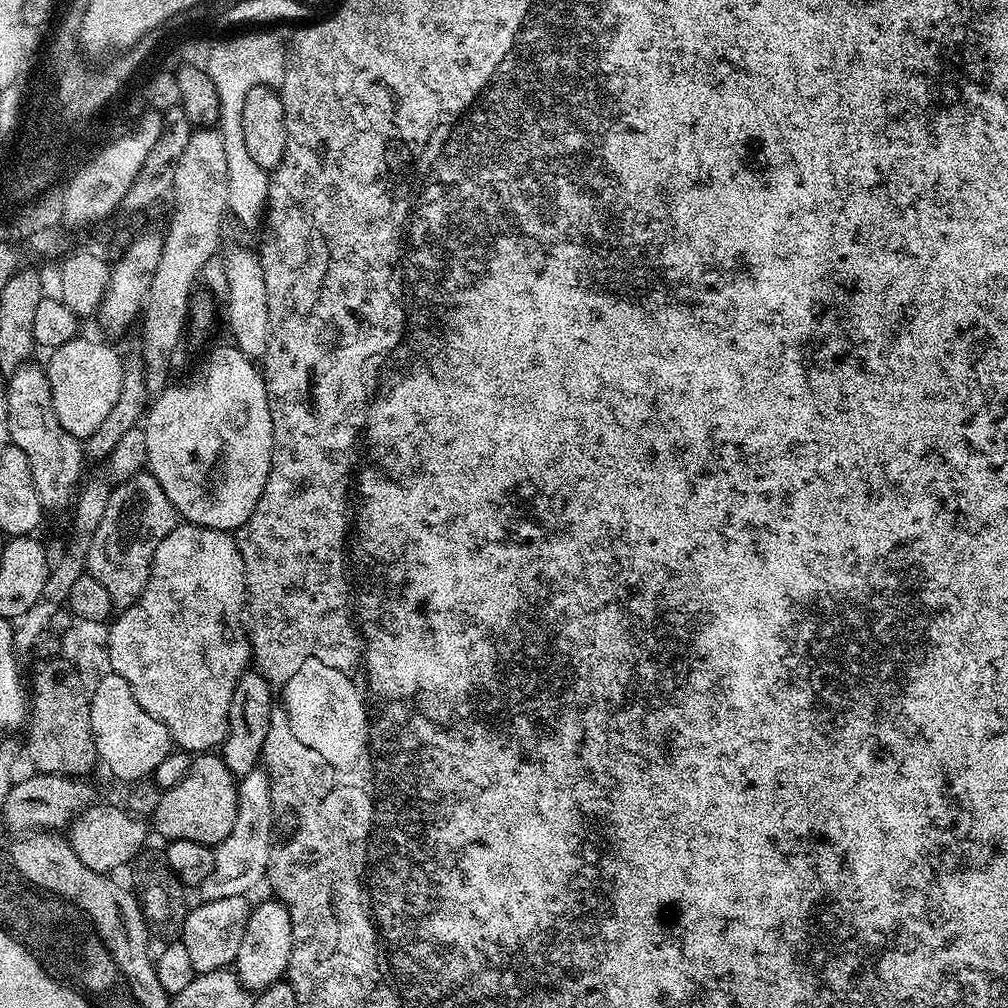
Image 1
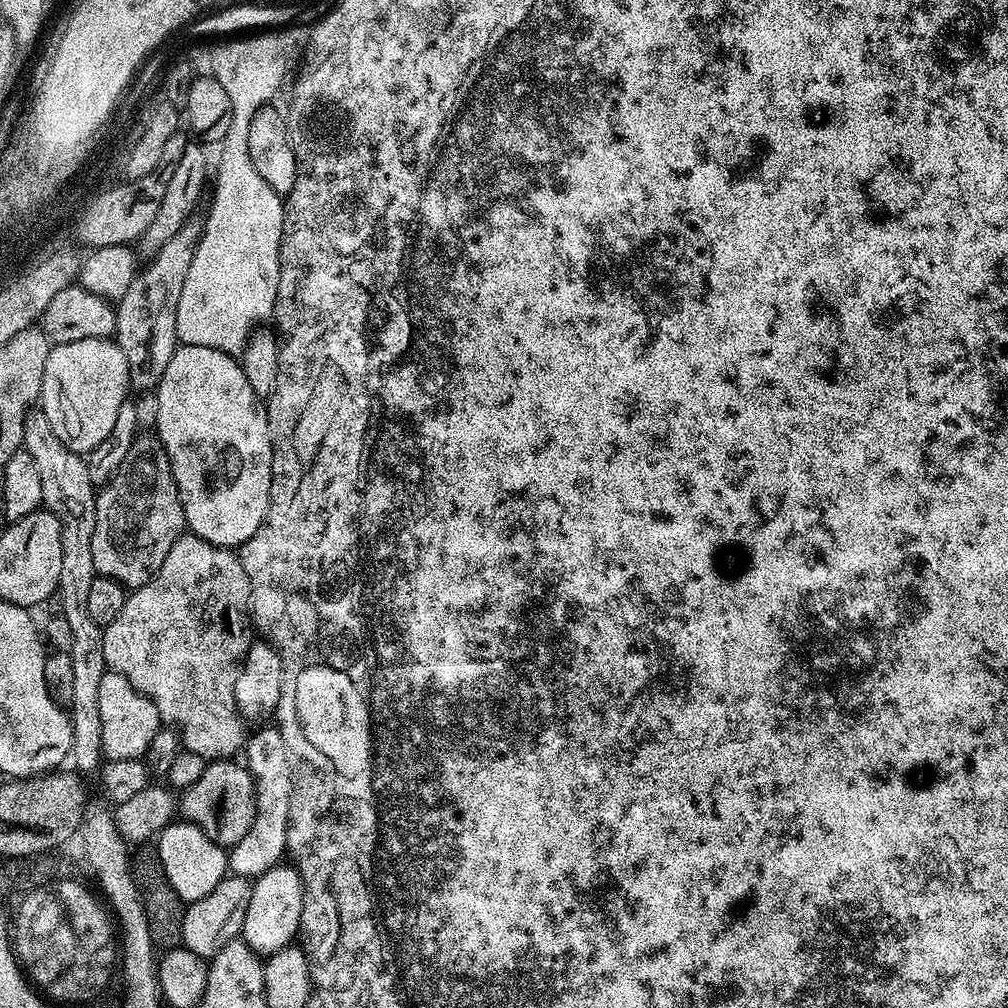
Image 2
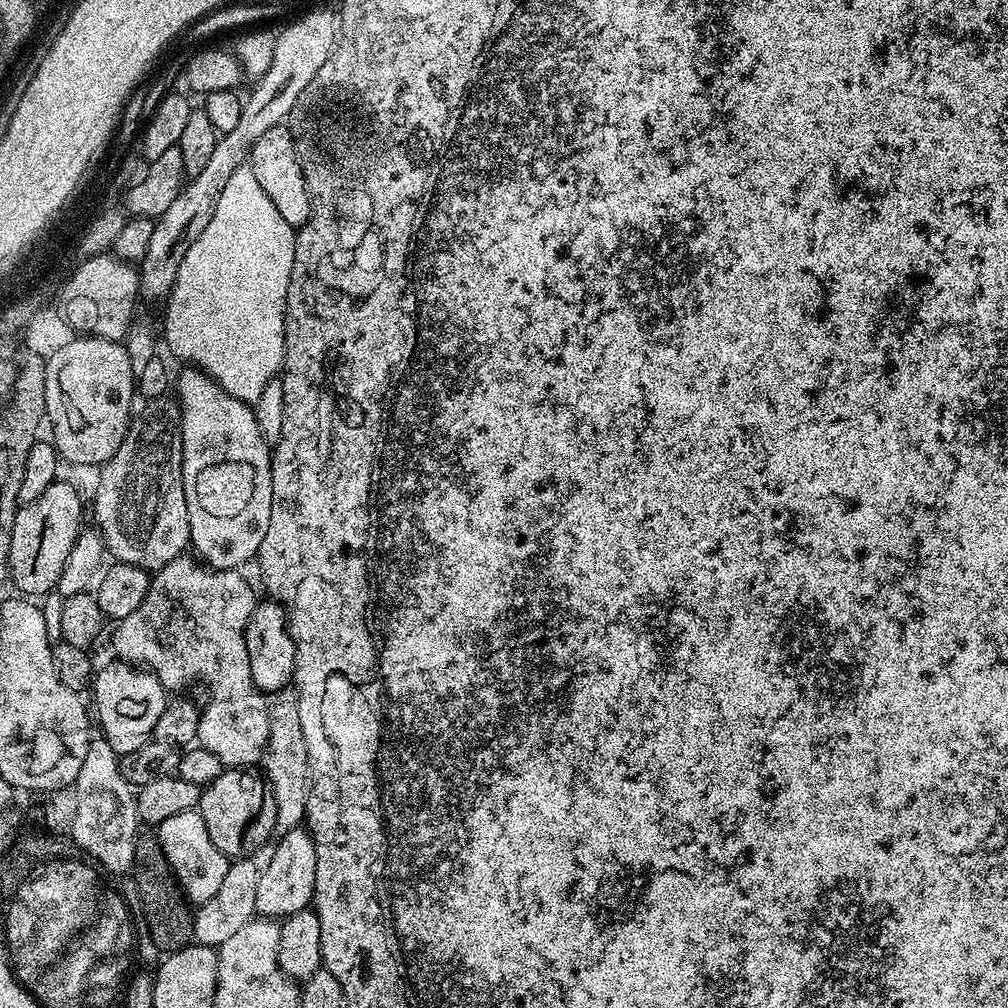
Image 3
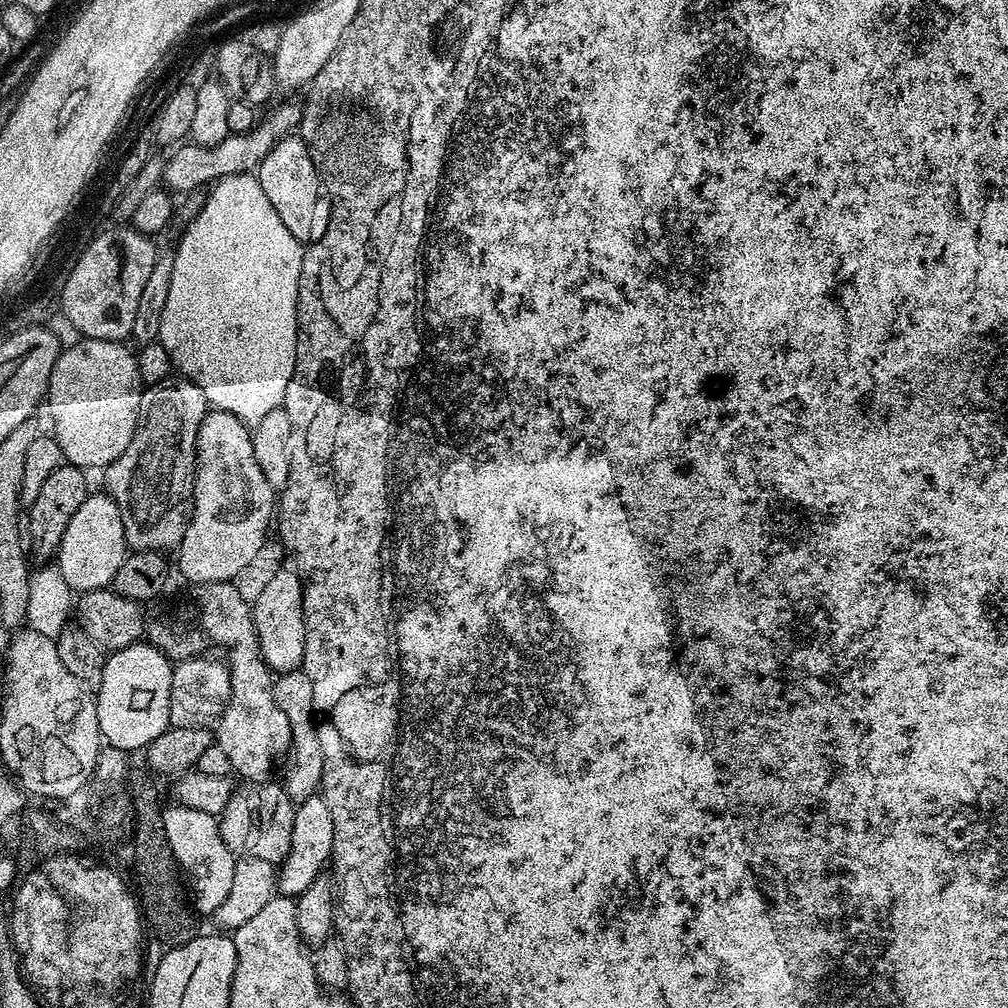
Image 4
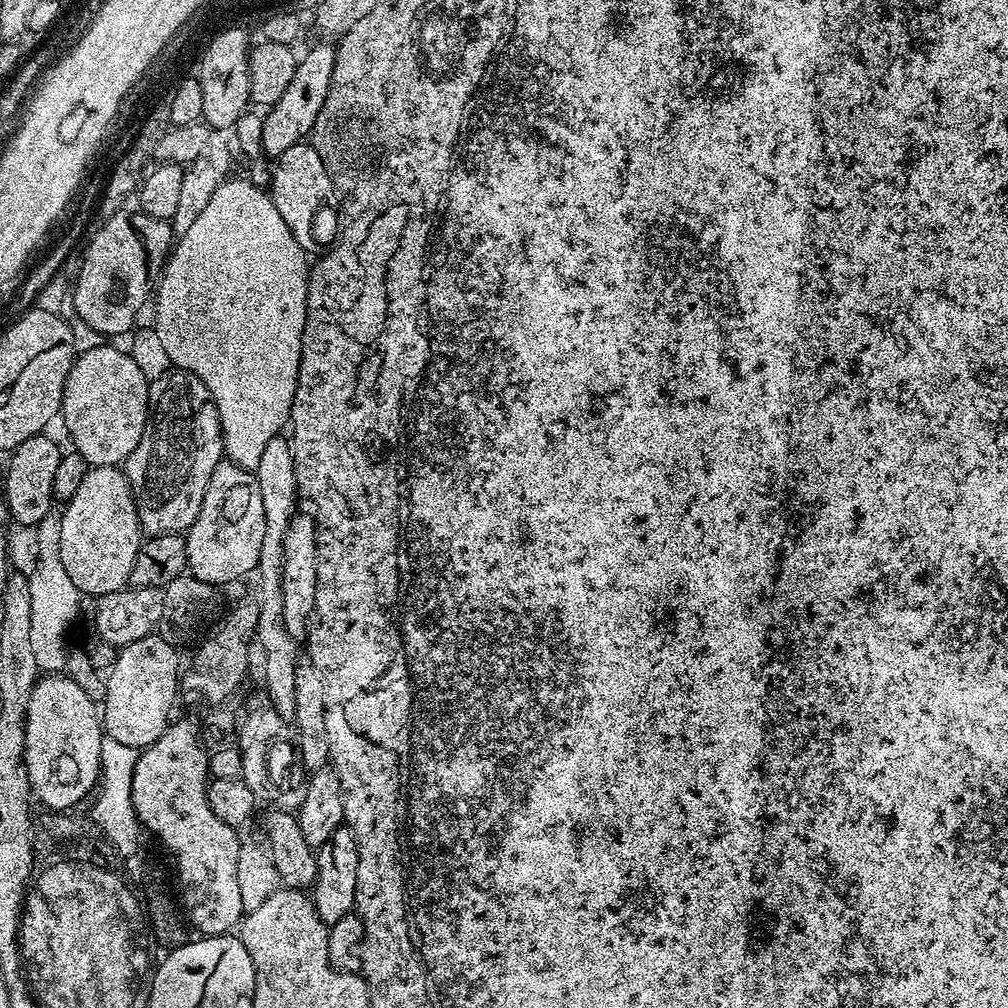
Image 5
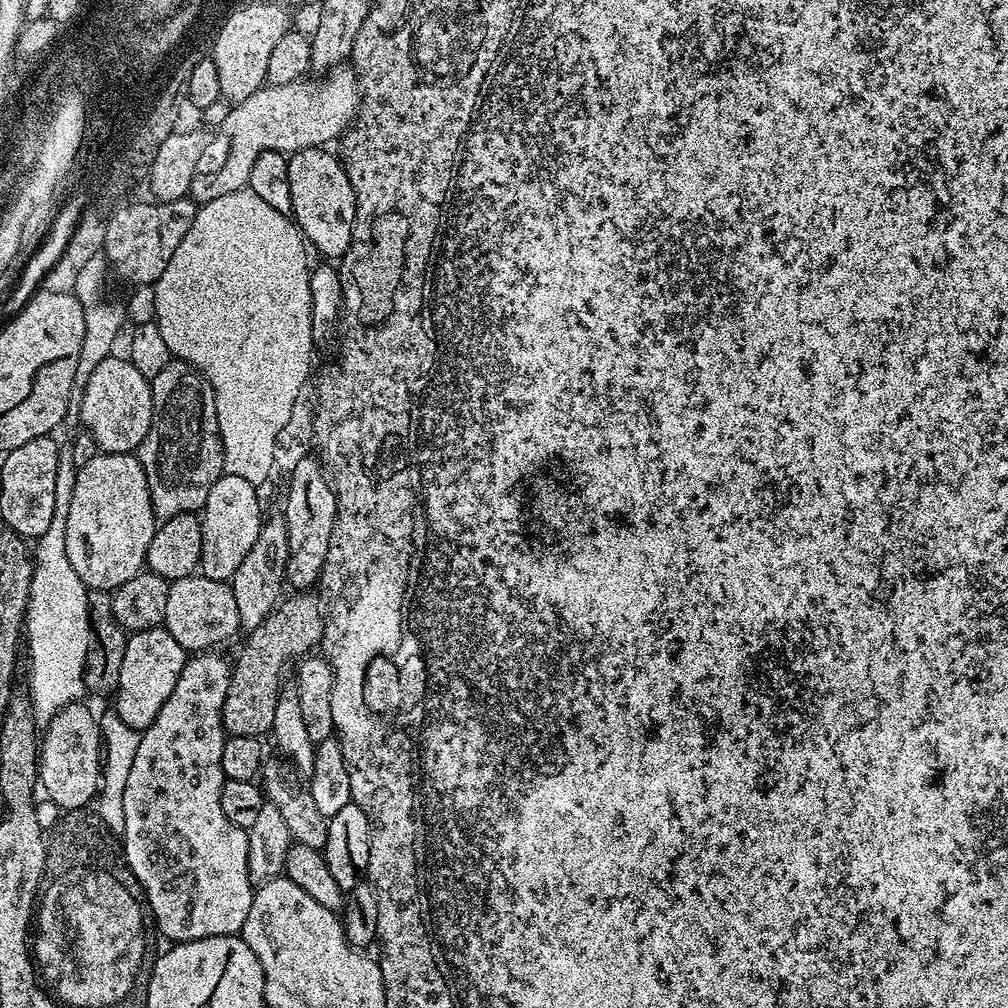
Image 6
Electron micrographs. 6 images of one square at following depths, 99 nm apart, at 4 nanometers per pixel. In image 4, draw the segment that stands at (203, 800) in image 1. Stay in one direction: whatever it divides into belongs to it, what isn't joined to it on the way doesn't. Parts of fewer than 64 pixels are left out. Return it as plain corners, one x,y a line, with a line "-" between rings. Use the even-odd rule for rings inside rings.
248,782
233,791
226,810
218,817
222,842
237,857
253,856
262,862
281,865
290,850
290,830
294,830
294,805
279,783

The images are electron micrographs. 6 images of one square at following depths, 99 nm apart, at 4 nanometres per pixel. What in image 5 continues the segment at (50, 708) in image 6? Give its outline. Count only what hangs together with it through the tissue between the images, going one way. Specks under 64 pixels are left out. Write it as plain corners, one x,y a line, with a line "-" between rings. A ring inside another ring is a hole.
53,510
42,518
42,522
35,525
36,532
36,565
32,572
27,573
30,582
30,643
34,646
34,658
37,669
44,674
60,674
65,671
68,659
68,627
72,624
72,619
76,616
76,611
80,608
82,594
70,582
70,574
66,574
66,566
62,566
62,554
60,553
60,531
62,530
62,518
60,512

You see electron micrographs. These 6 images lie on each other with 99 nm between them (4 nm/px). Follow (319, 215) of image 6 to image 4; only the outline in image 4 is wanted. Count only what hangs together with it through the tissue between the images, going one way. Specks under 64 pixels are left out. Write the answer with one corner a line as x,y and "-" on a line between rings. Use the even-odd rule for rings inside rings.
293,134
282,138
262,158
259,168
254,173
262,186
262,194
270,198
270,206
274,206
278,218
282,218
282,226
294,234
302,242
309,241
312,233
310,226
316,212
316,203
322,200
322,185
320,175
316,172
314,162
308,153
308,147
299,135

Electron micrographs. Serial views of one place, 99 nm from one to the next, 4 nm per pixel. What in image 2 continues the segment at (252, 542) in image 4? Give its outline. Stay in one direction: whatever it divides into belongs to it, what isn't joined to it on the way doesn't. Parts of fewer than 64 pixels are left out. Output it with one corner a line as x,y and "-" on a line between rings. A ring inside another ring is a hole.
180,344
174,350
154,393
158,398
154,432
170,458
187,531
193,536
201,536
216,548
239,549
261,528
268,513
272,439
265,401
254,394
243,363
233,353
189,344

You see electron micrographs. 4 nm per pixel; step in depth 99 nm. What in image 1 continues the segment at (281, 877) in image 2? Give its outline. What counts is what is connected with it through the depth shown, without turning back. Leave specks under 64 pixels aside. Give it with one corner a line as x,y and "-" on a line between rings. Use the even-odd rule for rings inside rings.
267,898
248,913
246,934
242,934
242,946
238,946
234,971
242,986
253,994
259,994
263,988
281,983
288,971
292,953
292,923
285,904
275,898

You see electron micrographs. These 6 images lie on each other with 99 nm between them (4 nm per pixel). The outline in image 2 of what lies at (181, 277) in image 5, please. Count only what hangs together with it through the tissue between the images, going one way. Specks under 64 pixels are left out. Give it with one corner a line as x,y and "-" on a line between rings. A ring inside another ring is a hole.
252,64
250,68
246,68
248,72
244,72
244,76
224,76
224,72
220,72
220,77
216,79
222,82
226,94
230,97
230,110
232,117
230,118
230,130
226,130
226,138
219,141
220,161
214,164
214,184
216,180
216,193
212,196
212,209
208,212
208,220
203,221
204,232
200,236
200,241
196,247
194,258
190,262
190,268
186,273
186,282
183,283
182,296
178,301
177,314
177,341
180,344
189,344
190,346
210,346
214,350
222,350
233,354
243,353
244,347
248,344
248,340
256,331
257,327
265,323
264,319
271,317
276,311
276,295
278,294
278,278
280,277
280,243
282,242
282,234
284,233
284,209
285,201
282,199
281,193
276,192
268,185
263,178
258,175
258,170
254,170
254,162
250,162
250,122
254,122
254,113
252,113

